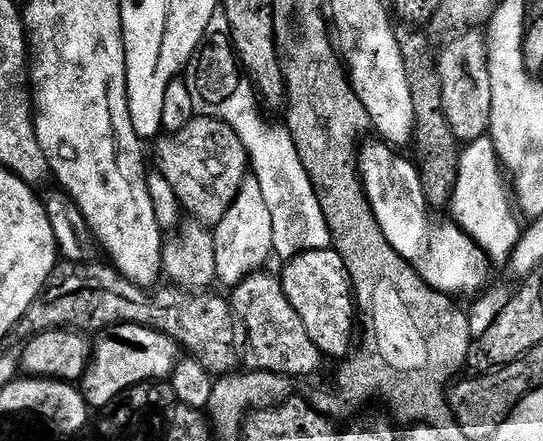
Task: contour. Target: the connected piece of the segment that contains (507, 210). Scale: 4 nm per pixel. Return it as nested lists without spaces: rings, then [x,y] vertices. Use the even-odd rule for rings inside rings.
[[[492,139],[473,140],[461,151],[456,184],[452,188],[450,211],[456,215],[455,221],[472,235],[482,248],[494,256],[496,254],[504,258],[511,257],[521,237],[521,217],[514,207],[514,196],[506,183],[500,155],[496,153],[496,144]]]

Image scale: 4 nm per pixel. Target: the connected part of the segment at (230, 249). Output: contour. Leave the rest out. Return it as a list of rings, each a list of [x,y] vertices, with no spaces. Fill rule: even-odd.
[[[256,178],[245,179],[240,185],[236,200],[225,212],[225,216],[214,227],[212,237],[216,274],[222,281],[237,281],[254,269],[263,267],[264,259],[274,250],[270,209],[263,198],[262,187]]]

